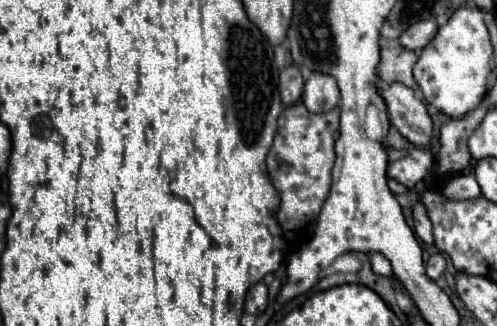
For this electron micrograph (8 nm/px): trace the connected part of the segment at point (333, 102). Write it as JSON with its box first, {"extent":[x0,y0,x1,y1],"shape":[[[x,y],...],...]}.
{"extent":[303,72,339,112],"shape":[[[311,72],[303,88],[303,104],[311,112],[333,110],[339,104],[339,86],[333,76],[323,72]]]}

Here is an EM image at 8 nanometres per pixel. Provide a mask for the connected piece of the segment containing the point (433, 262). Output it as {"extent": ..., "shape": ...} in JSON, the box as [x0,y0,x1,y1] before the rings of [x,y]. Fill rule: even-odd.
{"extent":[425,254,447,280],"shape":[[[433,254],[433,256],[427,260],[427,266],[425,266],[427,276],[429,276],[431,280],[437,280],[437,278],[445,272],[445,268],[447,268],[447,264],[445,264],[443,254]]]}

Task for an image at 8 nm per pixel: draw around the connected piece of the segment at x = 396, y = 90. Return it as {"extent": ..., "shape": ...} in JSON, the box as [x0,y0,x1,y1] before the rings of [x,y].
{"extent":[377,82,433,148],"shape":[[[377,82],[377,94],[385,100],[391,122],[399,128],[399,132],[411,144],[427,148],[433,134],[433,124],[425,104],[415,98],[413,90],[399,82],[387,86],[383,82]]]}

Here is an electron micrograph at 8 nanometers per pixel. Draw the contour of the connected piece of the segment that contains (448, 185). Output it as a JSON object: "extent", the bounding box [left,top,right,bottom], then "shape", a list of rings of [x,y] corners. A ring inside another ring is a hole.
{"extent":[443,174,481,200],"shape":[[[461,174],[461,176],[453,176],[445,182],[443,194],[449,200],[469,200],[469,198],[477,198],[481,194],[481,190],[473,176]]]}

